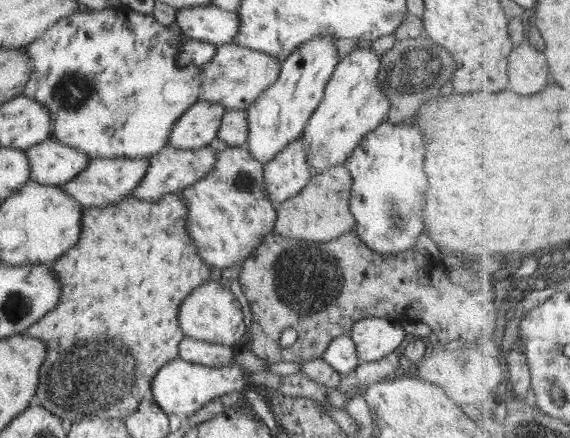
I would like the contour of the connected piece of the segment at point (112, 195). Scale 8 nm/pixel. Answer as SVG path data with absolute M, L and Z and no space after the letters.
M148 157L141 158L94 158L82 169L82 172L74 179L60 185L60 188L74 198L82 208L92 207L102 208L108 204L117 203L125 197L130 196L138 183L142 182L142 177L146 175L146 169L150 165Z

